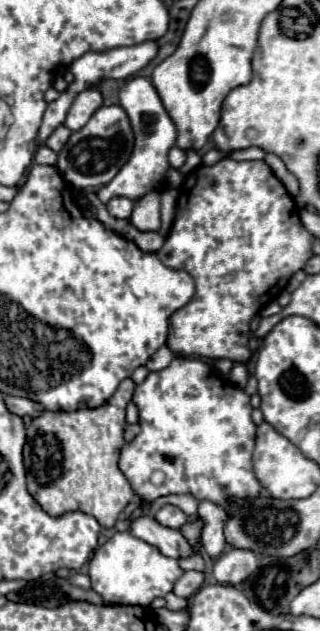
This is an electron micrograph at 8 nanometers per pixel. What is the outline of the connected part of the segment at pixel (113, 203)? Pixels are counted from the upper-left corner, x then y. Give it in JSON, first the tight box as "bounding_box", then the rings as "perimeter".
{"bounding_box":[106,197,134,219],"perimeter":[[[114,197],[106,203],[110,215],[118,217],[118,219],[128,219],[130,213],[132,213],[132,207],[134,207],[134,201],[126,199],[126,197]]]}

